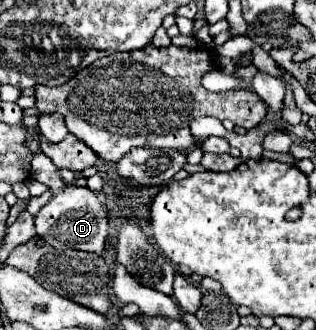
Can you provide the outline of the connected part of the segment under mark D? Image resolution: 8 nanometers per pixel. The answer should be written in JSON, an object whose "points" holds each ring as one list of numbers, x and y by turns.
{"points":[[31,139,27,147,35,151,35,157,31,161,31,179,45,183,53,191,53,199,35,217,37,235,45,239,49,245,53,245,55,249,67,249,69,245,69,249,91,251,101,255,107,239,107,213,99,203,97,195,87,187,67,187,67,183,59,175,59,169,49,161,49,157,45,157,39,151,35,139]]}

